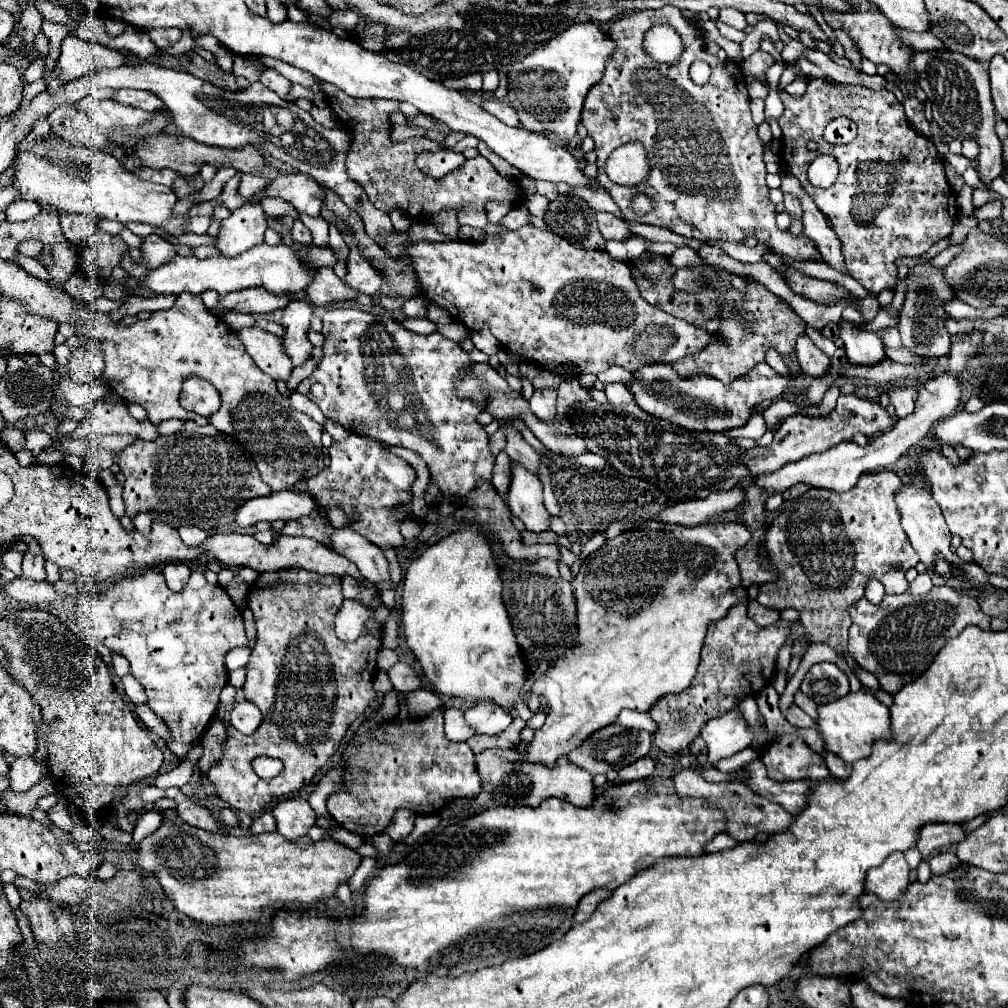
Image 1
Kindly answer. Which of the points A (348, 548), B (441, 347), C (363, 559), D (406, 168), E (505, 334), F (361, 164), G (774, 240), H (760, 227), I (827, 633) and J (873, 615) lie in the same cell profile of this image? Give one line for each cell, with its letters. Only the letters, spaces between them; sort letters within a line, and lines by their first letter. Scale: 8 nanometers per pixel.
A C
B
D F
E
G H
I
J

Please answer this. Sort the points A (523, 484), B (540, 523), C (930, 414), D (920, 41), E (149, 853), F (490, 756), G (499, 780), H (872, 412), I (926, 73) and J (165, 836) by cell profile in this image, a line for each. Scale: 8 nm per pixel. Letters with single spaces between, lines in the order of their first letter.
A B
C
D
E J
F G
H
I

